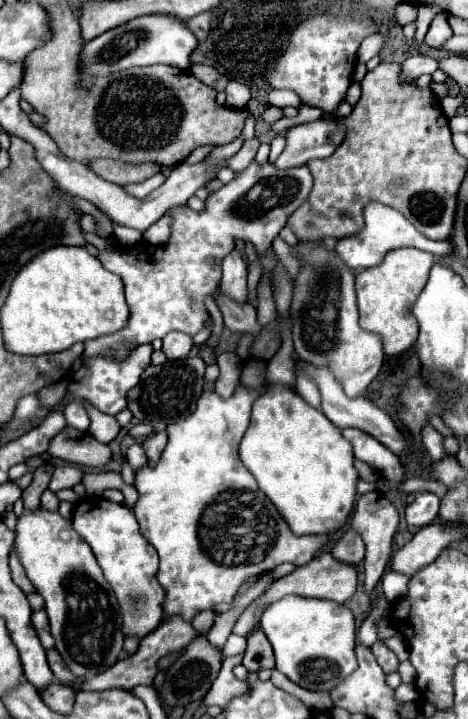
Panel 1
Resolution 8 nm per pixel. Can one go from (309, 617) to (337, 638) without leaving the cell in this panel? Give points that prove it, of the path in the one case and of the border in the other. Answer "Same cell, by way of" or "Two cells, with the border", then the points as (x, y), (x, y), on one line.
Same cell, by way of (313, 632), (339, 632)

